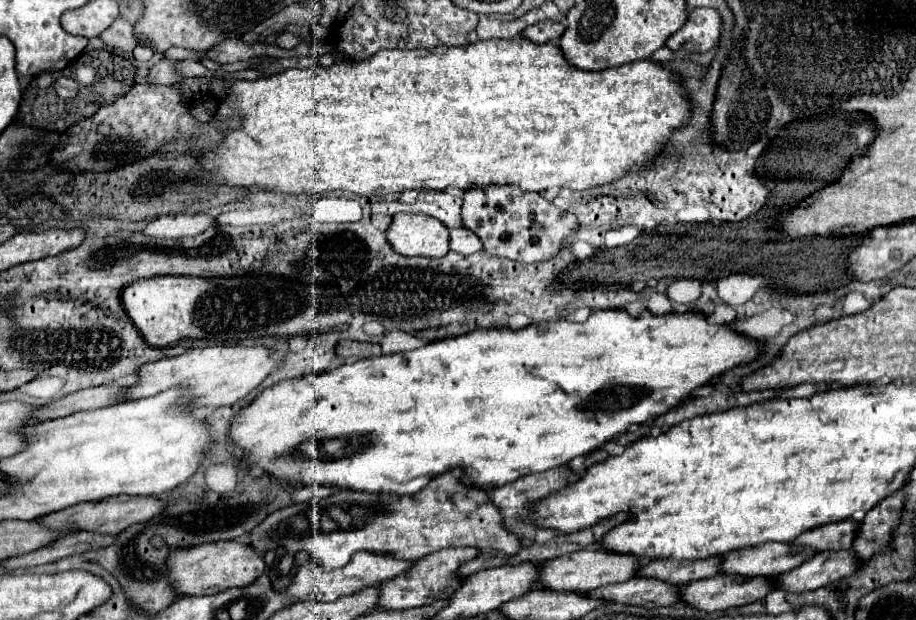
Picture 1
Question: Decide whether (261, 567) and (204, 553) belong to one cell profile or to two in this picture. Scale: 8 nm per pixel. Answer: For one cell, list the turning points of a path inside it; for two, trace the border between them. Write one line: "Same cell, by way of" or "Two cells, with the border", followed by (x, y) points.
Same cell, by way of (235, 552)

